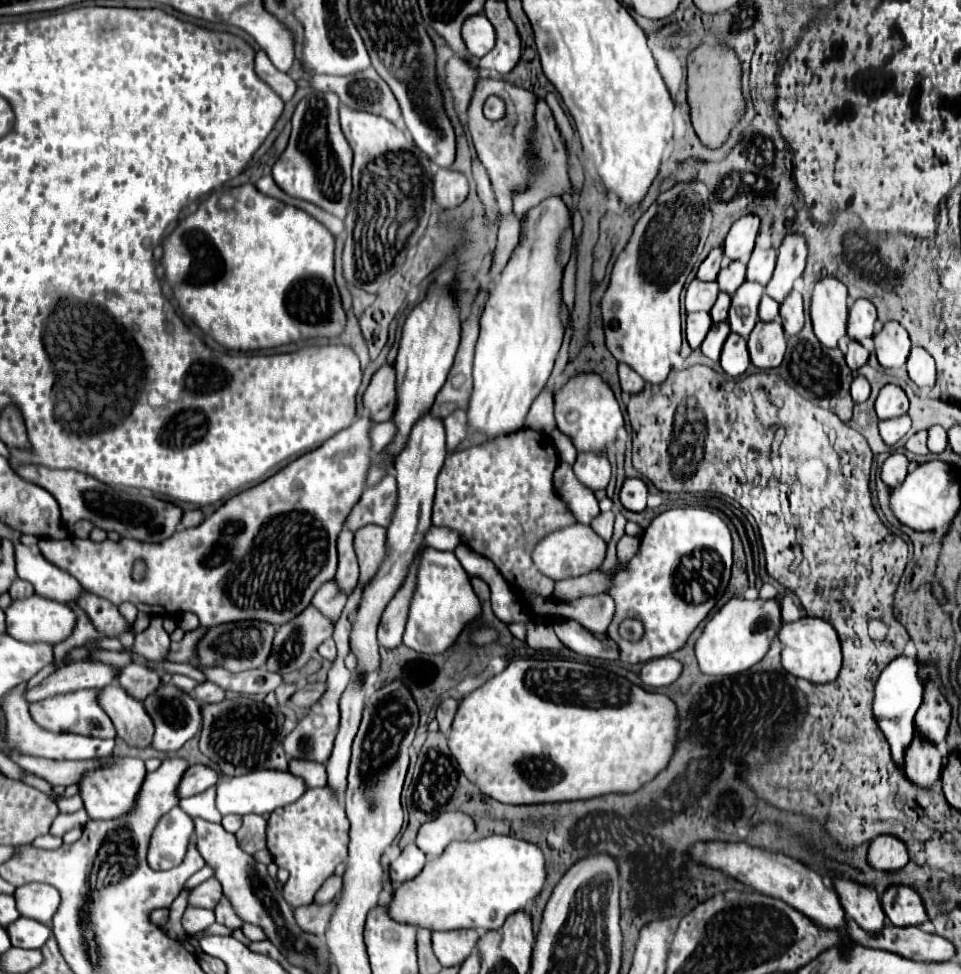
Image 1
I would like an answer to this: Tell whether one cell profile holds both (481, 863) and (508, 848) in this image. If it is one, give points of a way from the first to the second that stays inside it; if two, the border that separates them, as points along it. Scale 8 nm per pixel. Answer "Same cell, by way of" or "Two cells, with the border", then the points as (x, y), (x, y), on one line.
Same cell, by way of (495, 856)

